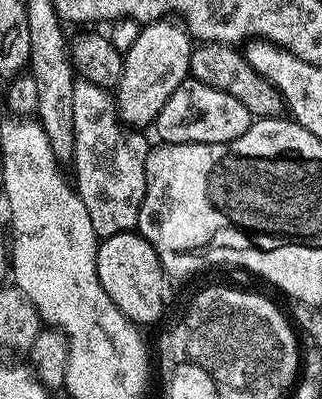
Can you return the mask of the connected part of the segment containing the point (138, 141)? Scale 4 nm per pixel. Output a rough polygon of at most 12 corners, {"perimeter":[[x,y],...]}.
{"perimeter":[[75,81],[76,191],[99,239],[133,231],[145,133],[115,95]]}

